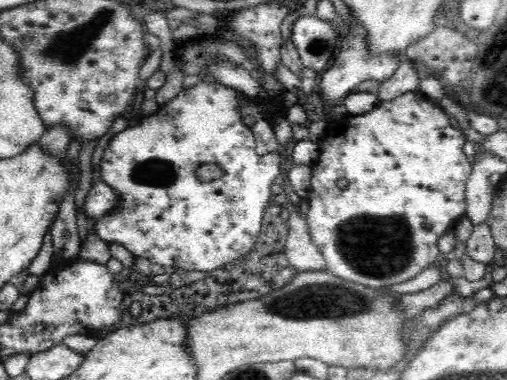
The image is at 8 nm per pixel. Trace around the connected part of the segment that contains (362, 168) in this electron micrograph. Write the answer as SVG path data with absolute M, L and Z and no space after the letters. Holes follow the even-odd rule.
M406 92L391 101L380 101L377 107L362 114L341 114L334 122L328 123L326 133L320 138L315 148L319 152L318 159L311 165L312 181L308 197L309 209L305 215L312 242L320 248L324 256L325 269L330 273L367 288L381 289L389 285L404 283L416 277L423 269L438 261L441 251L438 248L440 237L454 230L457 222L465 215L466 182L473 167L462 152L467 137L460 128L454 129L450 117L436 102L425 99L417 92ZM345 180L347 186L340 188L338 181Z

